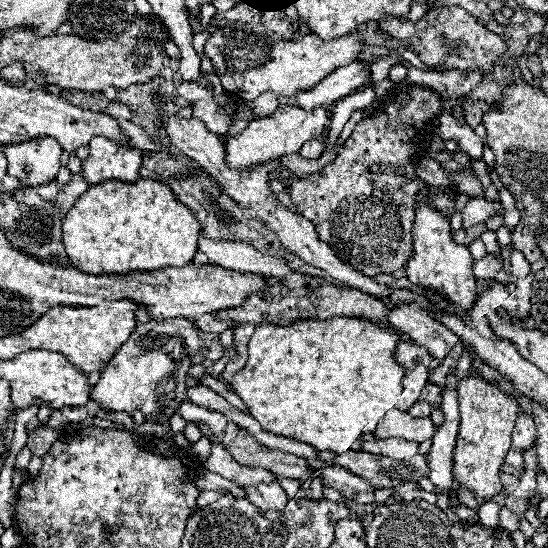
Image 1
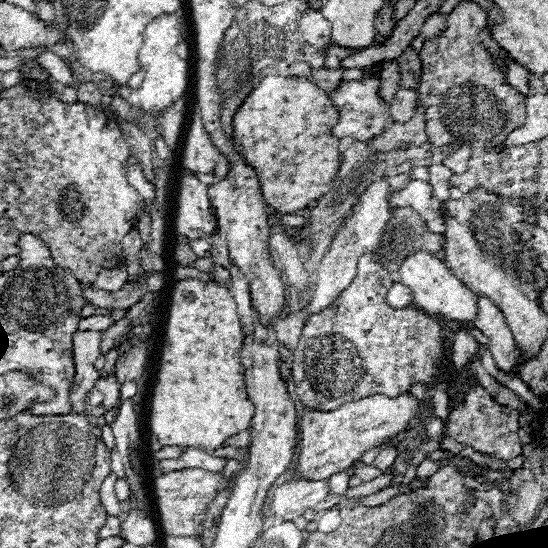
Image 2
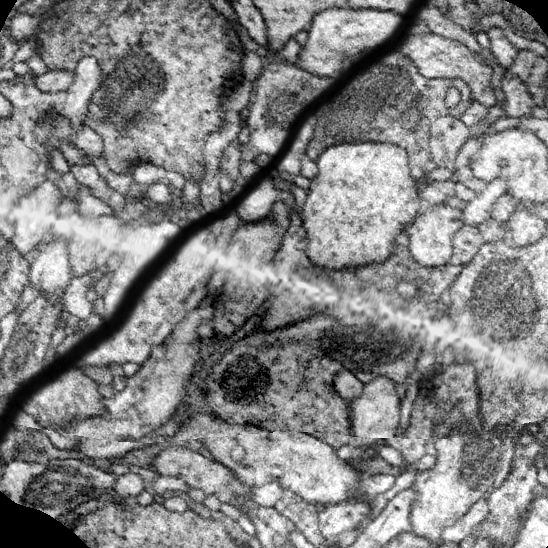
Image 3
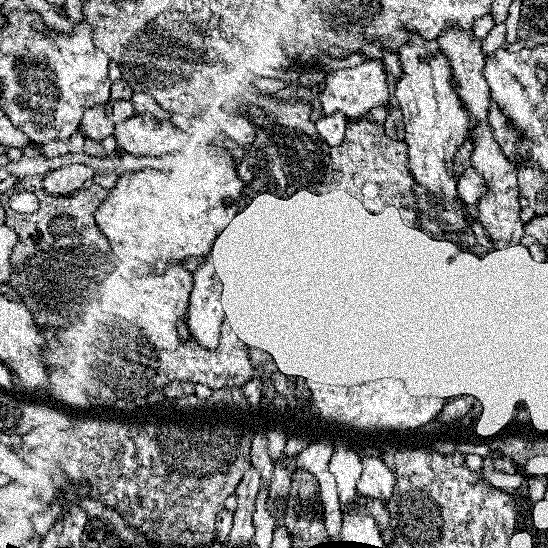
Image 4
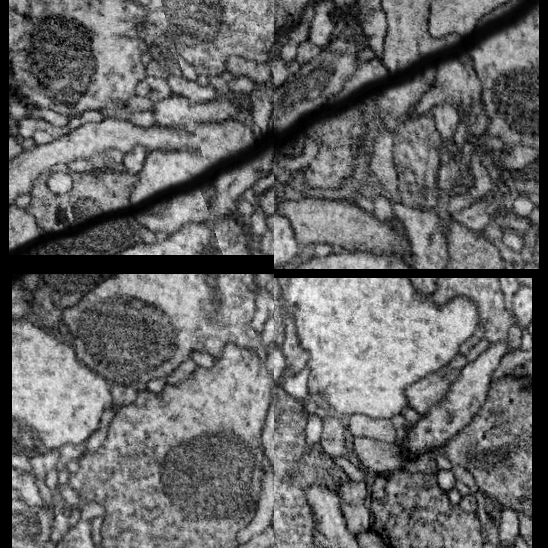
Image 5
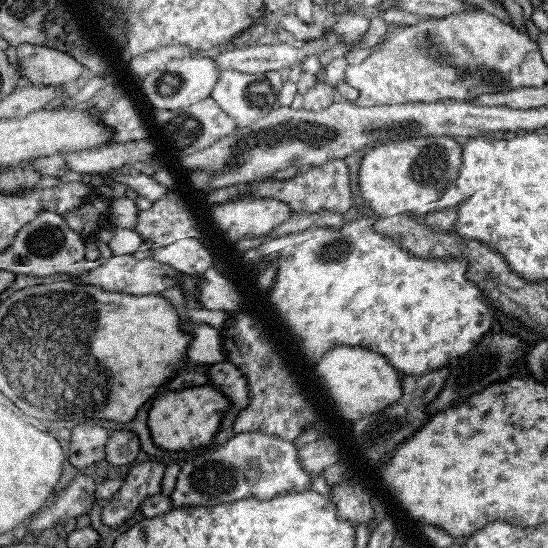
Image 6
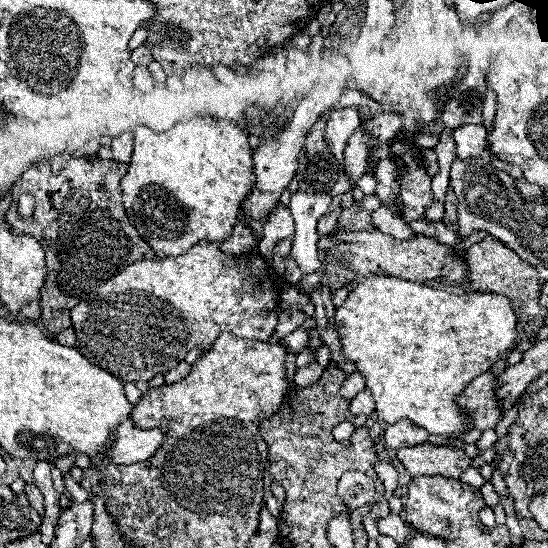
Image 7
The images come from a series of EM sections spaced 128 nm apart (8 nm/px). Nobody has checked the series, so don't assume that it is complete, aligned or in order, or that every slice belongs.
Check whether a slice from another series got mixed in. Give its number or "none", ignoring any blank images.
6

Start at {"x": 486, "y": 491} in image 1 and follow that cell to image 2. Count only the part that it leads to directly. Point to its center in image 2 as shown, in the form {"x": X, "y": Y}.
{"x": 173, "y": 504}

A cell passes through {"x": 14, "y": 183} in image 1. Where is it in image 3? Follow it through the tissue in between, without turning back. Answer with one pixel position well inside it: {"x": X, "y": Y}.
{"x": 446, "y": 135}

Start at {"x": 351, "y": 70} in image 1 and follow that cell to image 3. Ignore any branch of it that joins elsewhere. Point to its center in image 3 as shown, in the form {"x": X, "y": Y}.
{"x": 393, "y": 518}

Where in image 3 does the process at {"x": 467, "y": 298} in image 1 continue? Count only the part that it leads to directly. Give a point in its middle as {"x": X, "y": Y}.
{"x": 301, "y": 464}

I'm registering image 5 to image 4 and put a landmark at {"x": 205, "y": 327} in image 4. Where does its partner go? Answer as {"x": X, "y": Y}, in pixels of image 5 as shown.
{"x": 210, "y": 309}

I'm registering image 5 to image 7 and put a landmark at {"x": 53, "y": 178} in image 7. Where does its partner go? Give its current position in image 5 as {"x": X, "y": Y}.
{"x": 64, "y": 185}

